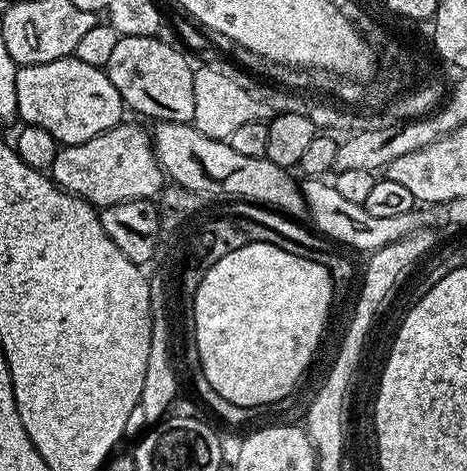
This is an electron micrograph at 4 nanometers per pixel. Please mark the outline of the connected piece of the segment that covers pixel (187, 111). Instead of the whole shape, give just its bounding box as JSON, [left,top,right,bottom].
[105,37,195,123]

